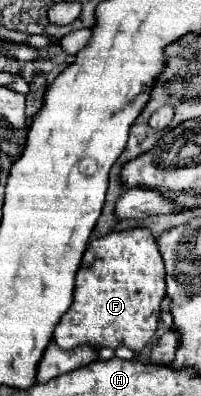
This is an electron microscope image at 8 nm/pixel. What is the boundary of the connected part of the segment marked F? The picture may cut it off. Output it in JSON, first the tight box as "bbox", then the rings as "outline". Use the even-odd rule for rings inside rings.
{"bbox":[54,228,166,352],"outline":[[[128,228],[92,240],[76,274],[72,308],[66,310],[54,328],[56,344],[62,350],[72,350],[80,344],[116,348],[116,340],[122,340],[126,348],[142,352],[156,334],[160,302],[166,296],[164,276],[158,244],[148,228]]]}

